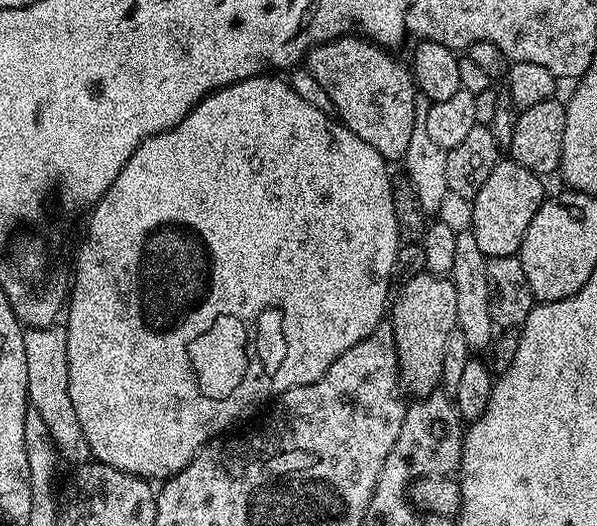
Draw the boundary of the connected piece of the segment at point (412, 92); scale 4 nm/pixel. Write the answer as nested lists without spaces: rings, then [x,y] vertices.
[[[345,34],[308,50],[307,70],[330,96],[335,115],[362,142],[370,142],[389,162],[403,161],[414,129],[418,93],[412,69],[387,48],[359,34]]]

